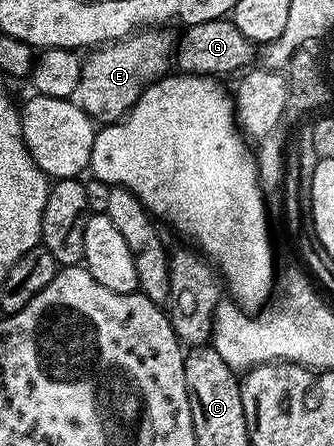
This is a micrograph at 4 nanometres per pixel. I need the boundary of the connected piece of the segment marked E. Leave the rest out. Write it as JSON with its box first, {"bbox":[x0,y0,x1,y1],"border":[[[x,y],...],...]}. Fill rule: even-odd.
{"bbox":[76,28,175,124],"border":[[[150,28],[138,30],[119,42],[111,42],[107,46],[94,49],[81,64],[81,83],[77,89],[76,97],[79,105],[83,107],[90,118],[101,124],[112,124],[125,117],[137,102],[138,96],[143,93],[150,82],[156,82],[158,78],[168,75],[171,63],[175,58],[175,38],[169,35],[165,28]]]}

